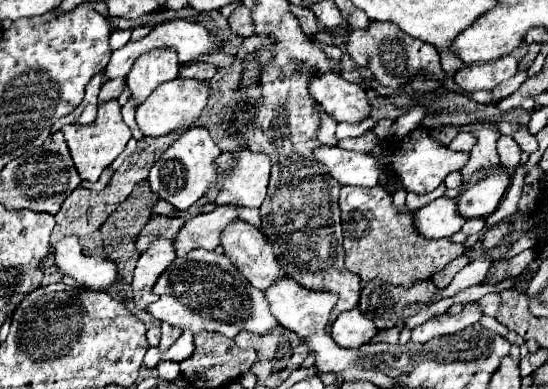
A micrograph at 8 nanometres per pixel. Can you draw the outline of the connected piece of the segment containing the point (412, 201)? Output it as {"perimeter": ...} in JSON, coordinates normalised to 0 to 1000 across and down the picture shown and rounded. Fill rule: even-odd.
{"perimeter":[[[790,488],[786,499],[776,499],[776,504],[765,504],[765,499],[757,499],[757,494],[746,494],[743,499],[743,530],[750,535],[750,540],[765,540],[765,535],[772,535],[772,530],[779,530],[783,519],[790,519],[794,509],[801,509],[801,504],[808,504],[812,499],[812,488]]]}

